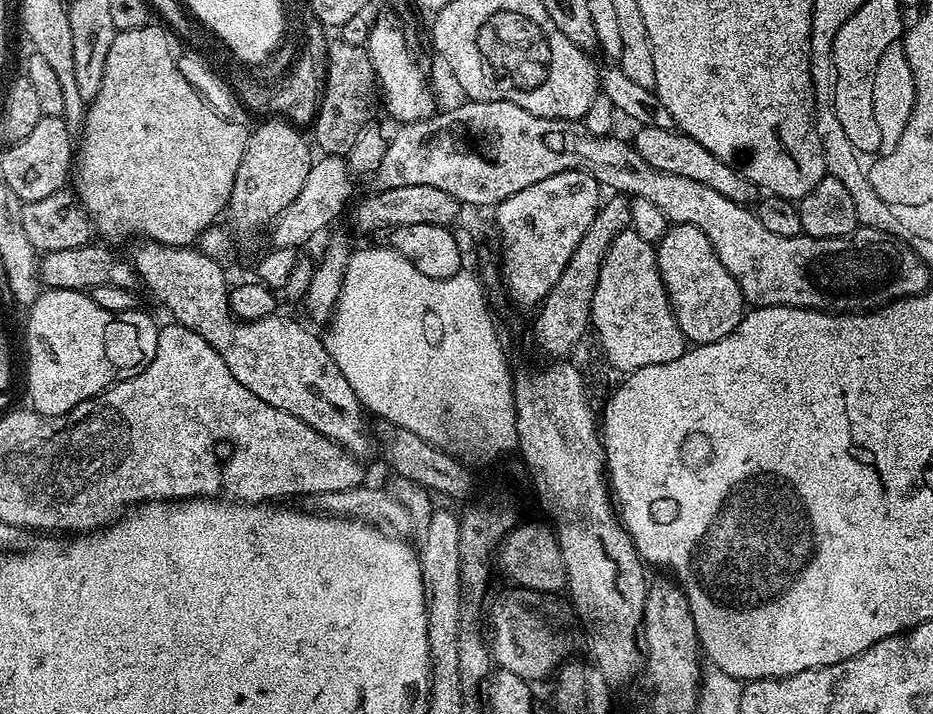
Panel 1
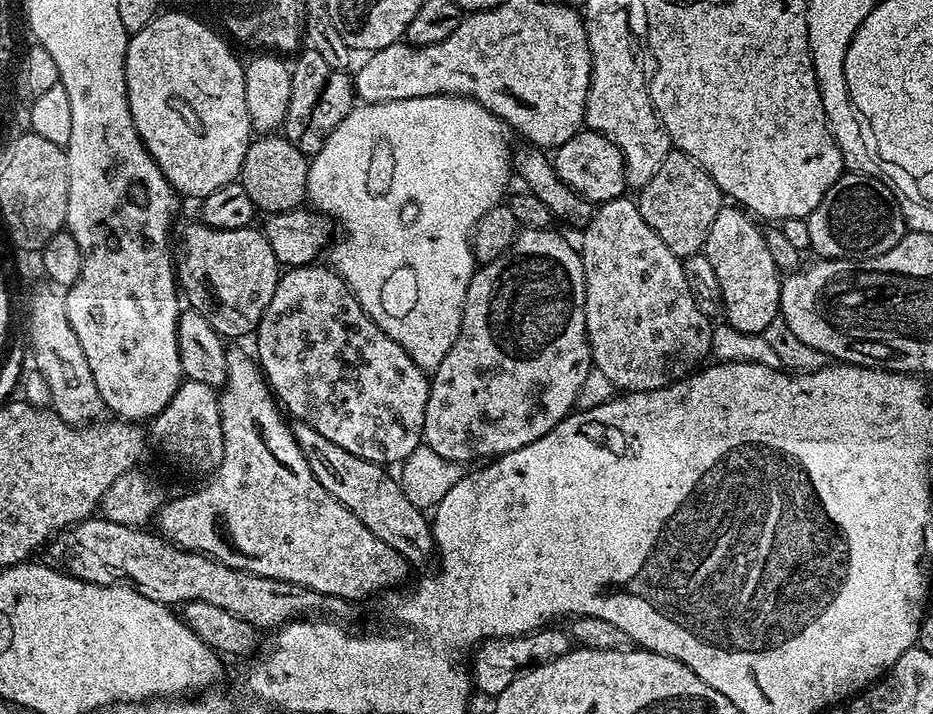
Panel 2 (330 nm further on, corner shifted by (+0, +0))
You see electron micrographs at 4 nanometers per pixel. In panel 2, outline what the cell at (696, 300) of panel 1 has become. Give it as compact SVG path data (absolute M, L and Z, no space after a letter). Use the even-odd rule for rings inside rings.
M739 206L721 207L718 218L714 218L709 234L706 236L702 255L710 258L714 266L714 275L718 277L718 286L722 290L722 316L725 316L727 327L745 332L751 336L767 333L772 323L777 323L780 314L780 282L782 273L777 268L770 249L766 246L764 228L745 209Z

